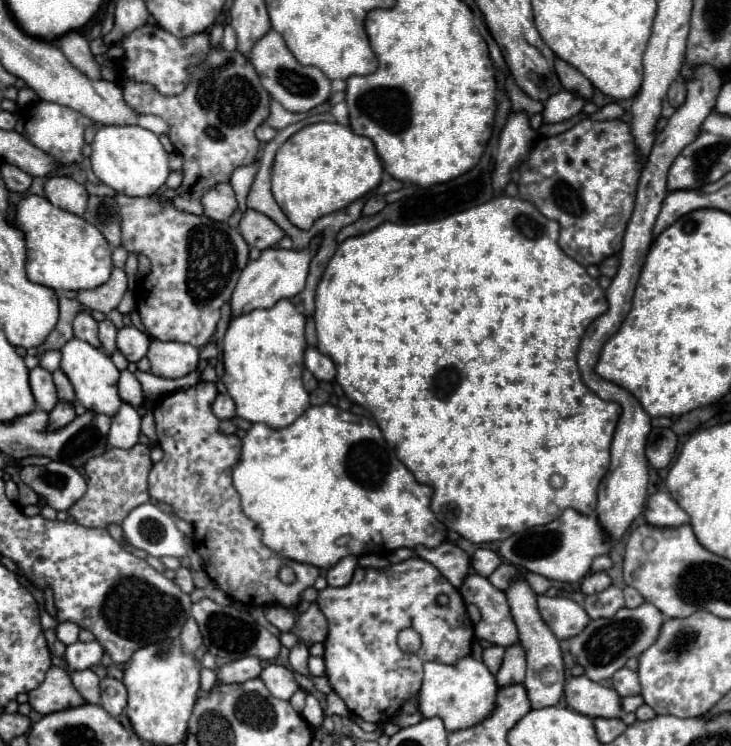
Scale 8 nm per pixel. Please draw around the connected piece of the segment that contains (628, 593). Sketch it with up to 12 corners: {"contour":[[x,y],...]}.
{"contour":[[625,587],[625,607],[635,609],[643,603],[639,591]]}

